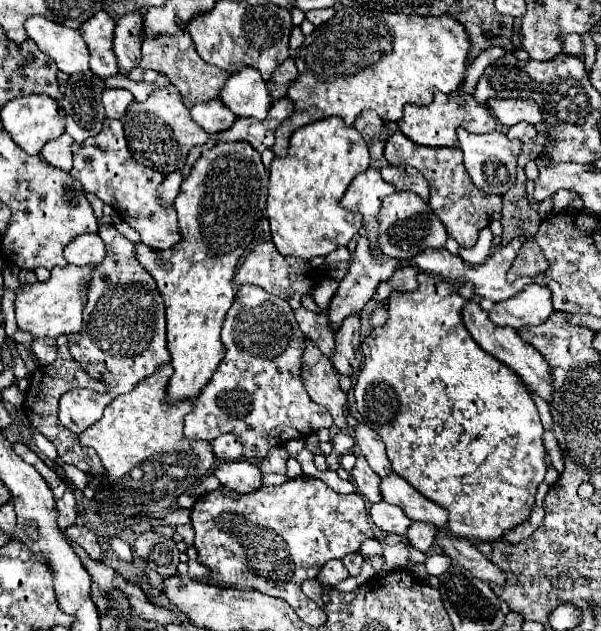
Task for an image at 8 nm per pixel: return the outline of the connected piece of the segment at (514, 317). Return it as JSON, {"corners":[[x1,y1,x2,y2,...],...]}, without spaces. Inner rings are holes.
{"corners":[[529,284,521,294,505,300,495,302,495,306,489,310,489,318,497,326,537,326,549,318,553,312,551,306,551,290,539,284]]}

